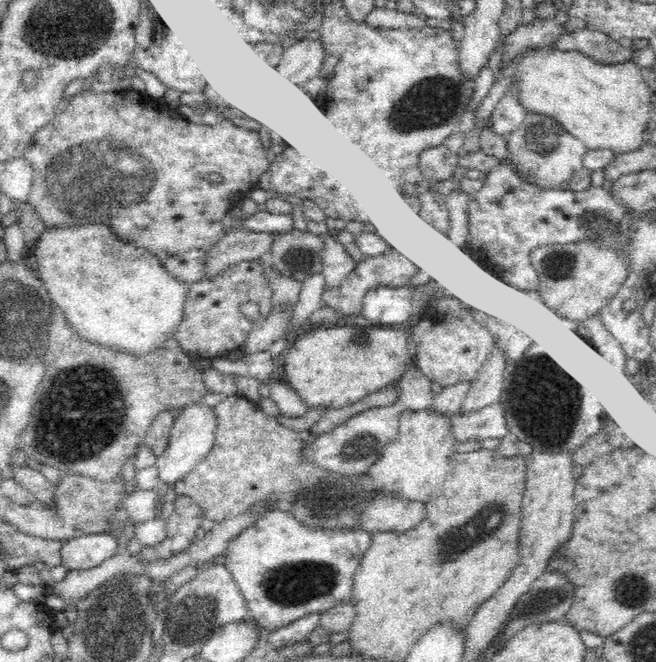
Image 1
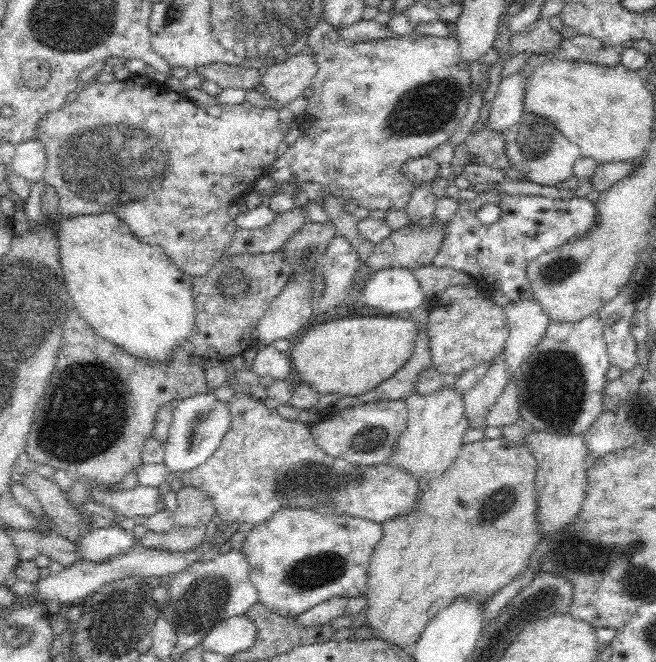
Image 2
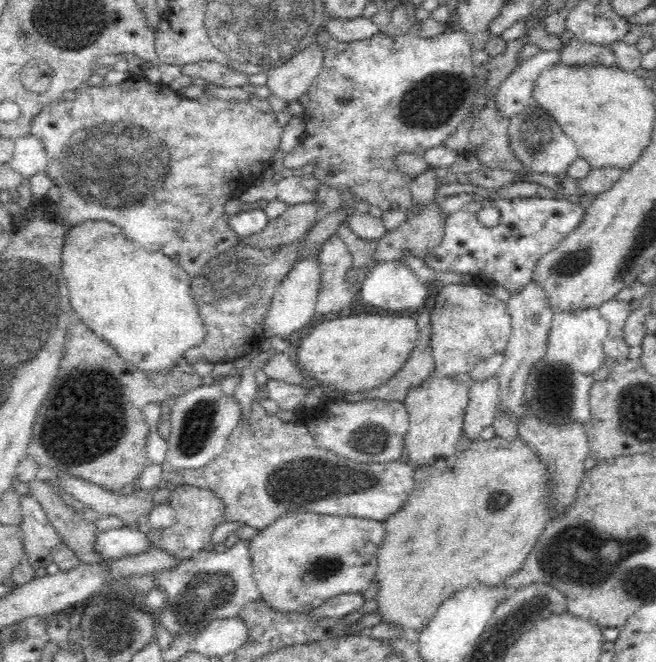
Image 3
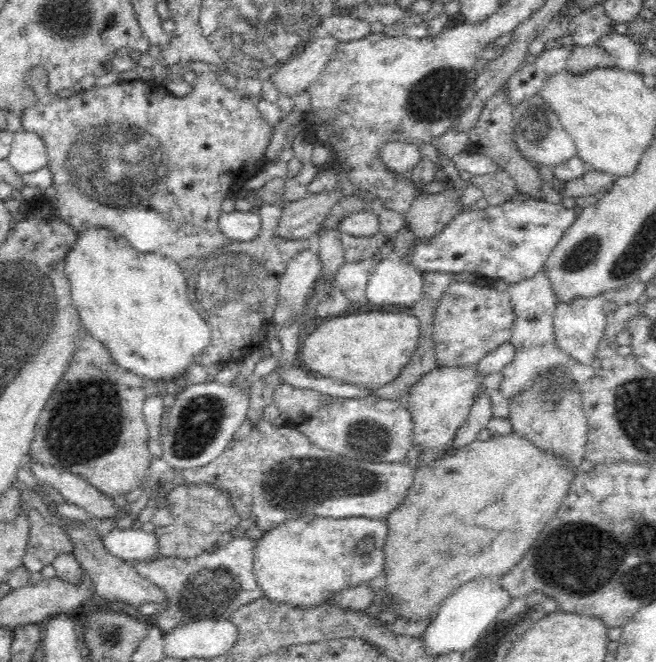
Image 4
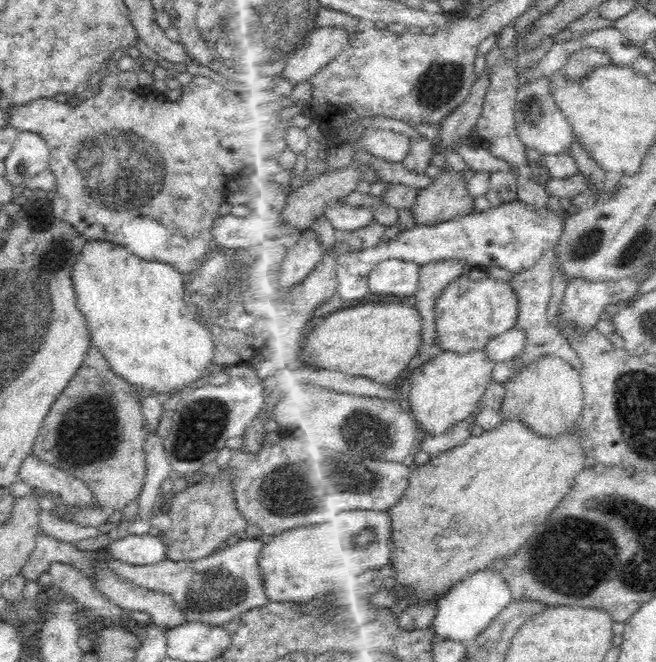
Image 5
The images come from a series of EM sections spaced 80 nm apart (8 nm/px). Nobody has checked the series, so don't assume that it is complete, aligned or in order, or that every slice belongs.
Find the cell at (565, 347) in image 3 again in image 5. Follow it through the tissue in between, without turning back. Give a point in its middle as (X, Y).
(584, 300)

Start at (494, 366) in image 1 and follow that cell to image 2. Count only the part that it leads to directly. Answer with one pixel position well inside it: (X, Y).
(484, 395)

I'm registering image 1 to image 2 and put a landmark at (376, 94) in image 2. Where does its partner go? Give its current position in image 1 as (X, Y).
(389, 80)

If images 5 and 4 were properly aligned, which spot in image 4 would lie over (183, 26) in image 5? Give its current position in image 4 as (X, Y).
(182, 21)

